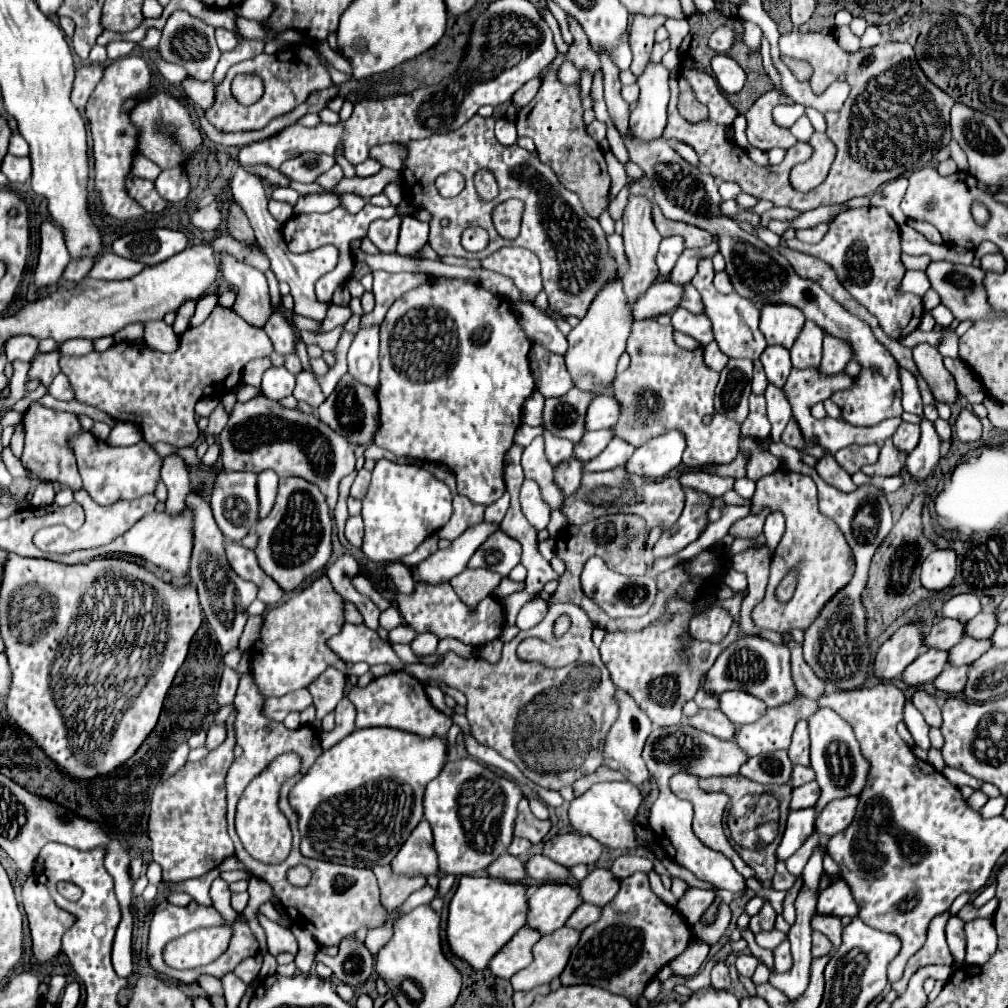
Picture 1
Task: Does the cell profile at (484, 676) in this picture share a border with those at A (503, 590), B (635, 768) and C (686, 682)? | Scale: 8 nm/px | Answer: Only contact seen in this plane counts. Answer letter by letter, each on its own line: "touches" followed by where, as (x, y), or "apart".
A: apart
B: touches (611, 727)
C: touches (607, 670)

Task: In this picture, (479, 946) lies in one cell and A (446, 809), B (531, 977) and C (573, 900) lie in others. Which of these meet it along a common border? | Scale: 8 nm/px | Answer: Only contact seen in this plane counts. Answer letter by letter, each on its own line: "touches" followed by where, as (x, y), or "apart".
A: touches (472, 874)
B: apart
C: touches (526, 914)

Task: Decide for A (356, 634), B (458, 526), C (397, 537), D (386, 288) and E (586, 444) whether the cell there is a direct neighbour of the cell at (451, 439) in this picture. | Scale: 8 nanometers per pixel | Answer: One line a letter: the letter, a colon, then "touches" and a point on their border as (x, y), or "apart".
A: apart
B: touches (472, 501)
C: touches (416, 461)
D: touches (402, 295)
E: apart

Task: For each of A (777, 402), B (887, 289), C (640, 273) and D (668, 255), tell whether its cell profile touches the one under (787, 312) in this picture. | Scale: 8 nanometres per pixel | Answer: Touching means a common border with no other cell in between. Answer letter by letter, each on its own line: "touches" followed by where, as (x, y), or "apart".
A: apart
B: apart
C: apart
D: apart

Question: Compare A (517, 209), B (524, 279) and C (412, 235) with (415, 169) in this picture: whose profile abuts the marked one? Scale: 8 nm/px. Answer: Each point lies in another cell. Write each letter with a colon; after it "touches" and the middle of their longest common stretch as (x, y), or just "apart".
A: touches (520, 224)
B: touches (526, 249)
C: touches (429, 232)

